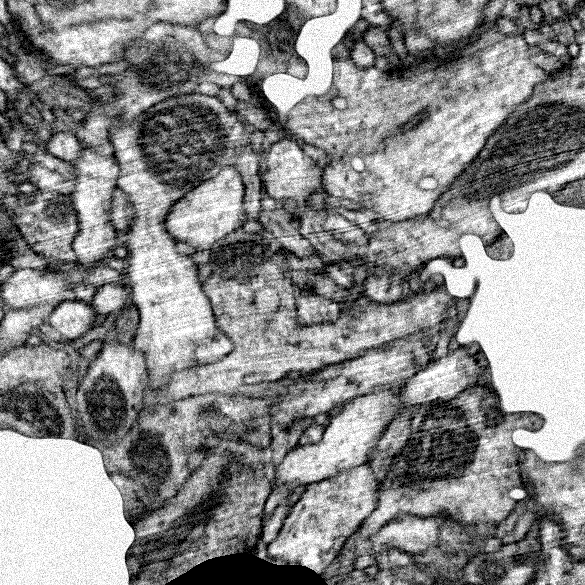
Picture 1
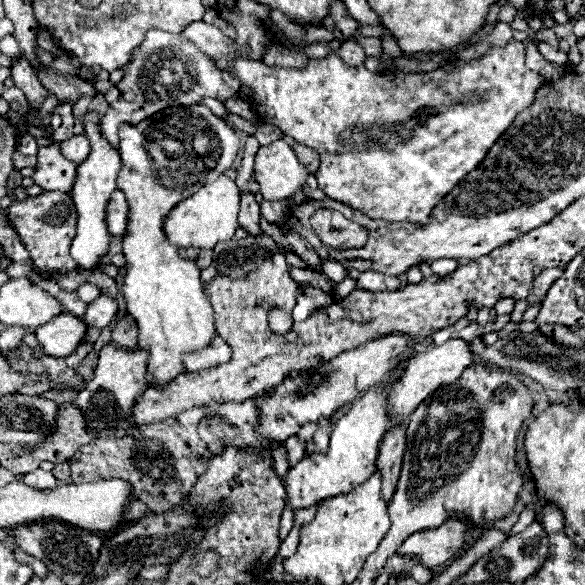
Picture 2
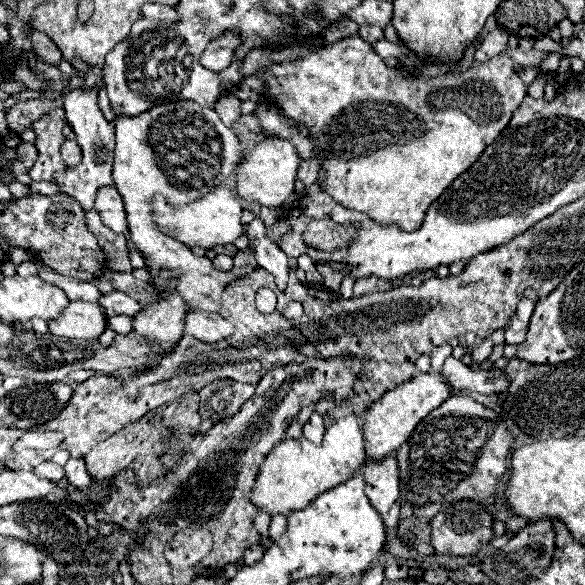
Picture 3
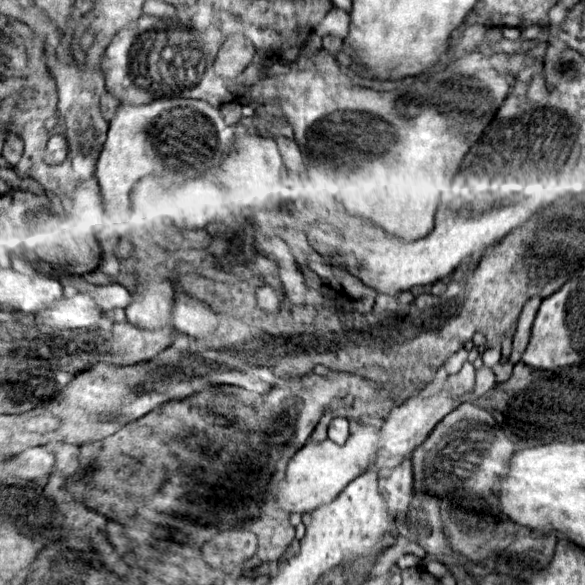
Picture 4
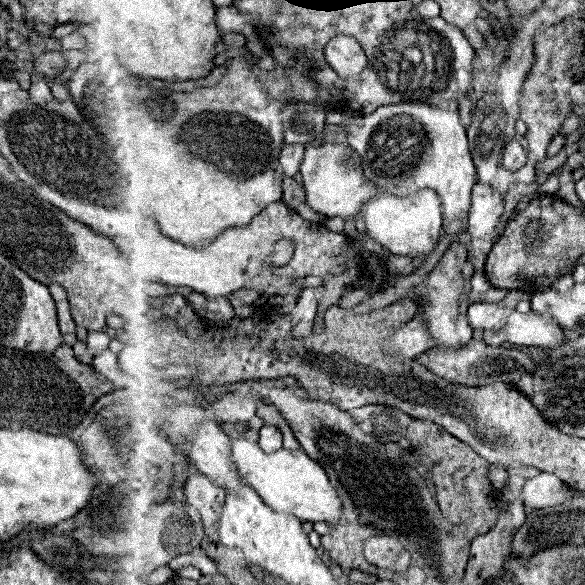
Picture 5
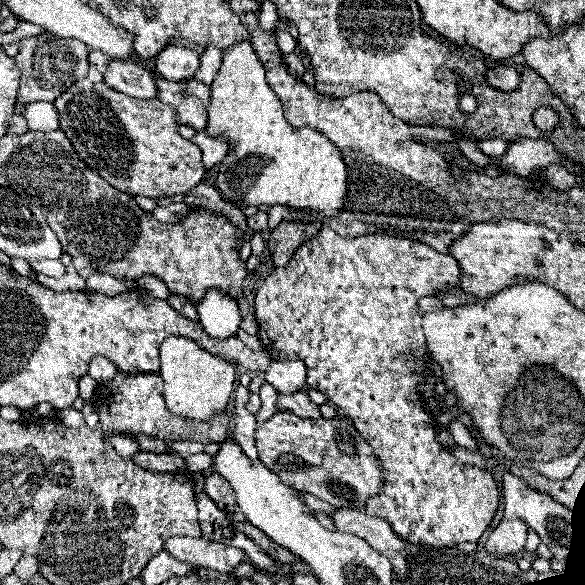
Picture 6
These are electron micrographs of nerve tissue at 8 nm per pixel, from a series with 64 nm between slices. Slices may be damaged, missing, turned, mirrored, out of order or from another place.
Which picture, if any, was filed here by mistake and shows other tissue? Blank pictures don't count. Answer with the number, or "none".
6

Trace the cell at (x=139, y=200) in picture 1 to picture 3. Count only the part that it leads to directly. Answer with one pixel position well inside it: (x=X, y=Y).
(x=179, y=151)

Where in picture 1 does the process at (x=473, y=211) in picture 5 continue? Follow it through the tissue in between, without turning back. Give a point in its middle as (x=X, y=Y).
(x=122, y=213)

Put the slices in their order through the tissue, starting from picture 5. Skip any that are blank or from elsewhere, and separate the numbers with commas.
5, 4, 3, 2, 1

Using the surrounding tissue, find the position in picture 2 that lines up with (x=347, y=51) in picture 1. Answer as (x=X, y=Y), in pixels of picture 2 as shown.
(x=337, y=52)

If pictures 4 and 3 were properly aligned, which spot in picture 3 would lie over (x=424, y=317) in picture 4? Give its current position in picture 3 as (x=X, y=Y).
(x=401, y=307)

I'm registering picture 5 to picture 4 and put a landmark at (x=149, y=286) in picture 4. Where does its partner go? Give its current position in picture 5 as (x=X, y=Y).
(x=444, y=309)

